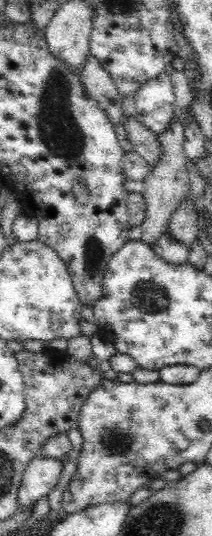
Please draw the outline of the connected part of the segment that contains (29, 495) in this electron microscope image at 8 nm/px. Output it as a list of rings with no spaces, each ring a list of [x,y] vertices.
[[[34,457],[23,474],[18,490],[18,507],[28,512],[38,500],[47,496],[57,486],[64,468],[59,459]]]

